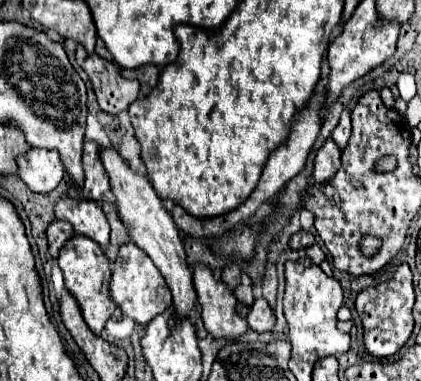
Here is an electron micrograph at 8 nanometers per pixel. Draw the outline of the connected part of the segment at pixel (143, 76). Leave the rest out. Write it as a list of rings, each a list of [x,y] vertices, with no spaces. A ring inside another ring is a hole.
[[[139,67],[139,69],[121,69],[121,75],[127,79],[137,79],[141,83],[141,93],[149,95],[149,91],[157,85],[159,67]]]

